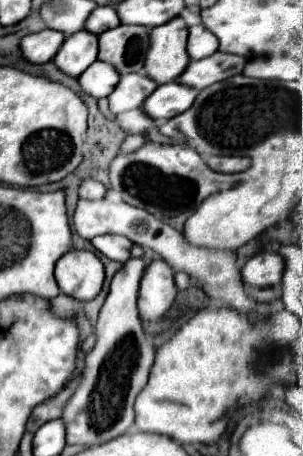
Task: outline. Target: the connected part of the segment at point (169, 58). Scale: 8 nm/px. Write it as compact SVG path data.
M182 16L150 30L150 50L144 70L160 86L174 82L190 64L186 54L188 26Z

